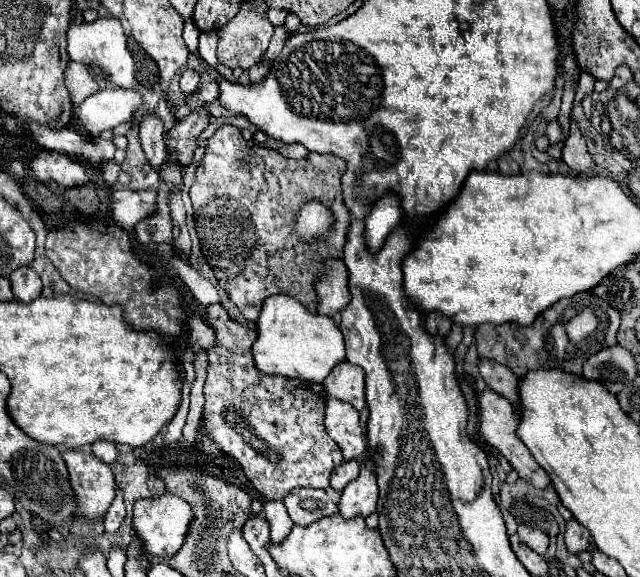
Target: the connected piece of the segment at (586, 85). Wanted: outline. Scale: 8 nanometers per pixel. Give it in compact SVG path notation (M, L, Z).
M583 73L581 79L579 79L579 87L577 87L577 93L575 93L575 101L573 103L575 105L581 105L583 99L593 93L593 85L595 85L595 79L589 77L589 73Z

